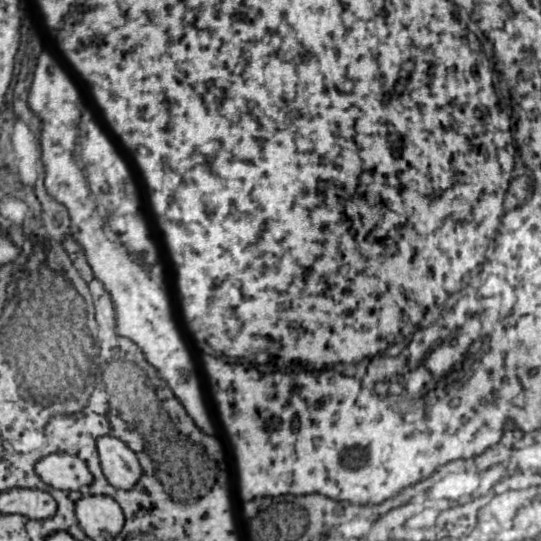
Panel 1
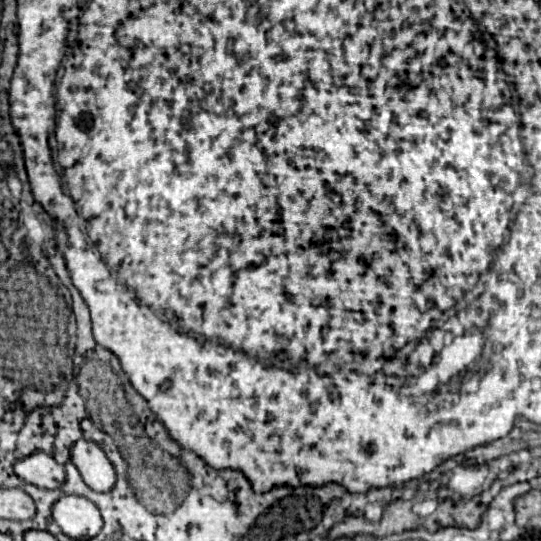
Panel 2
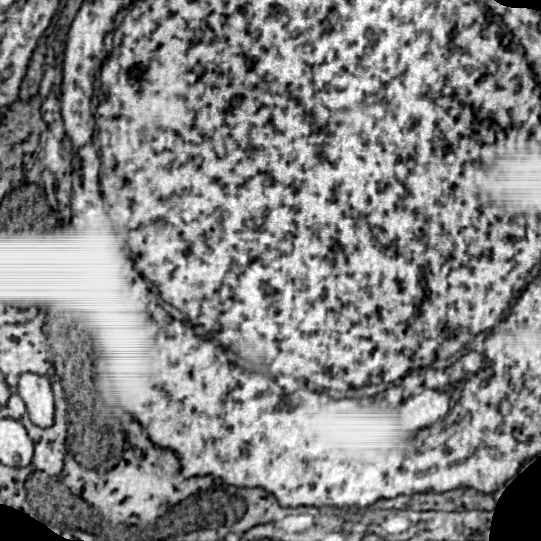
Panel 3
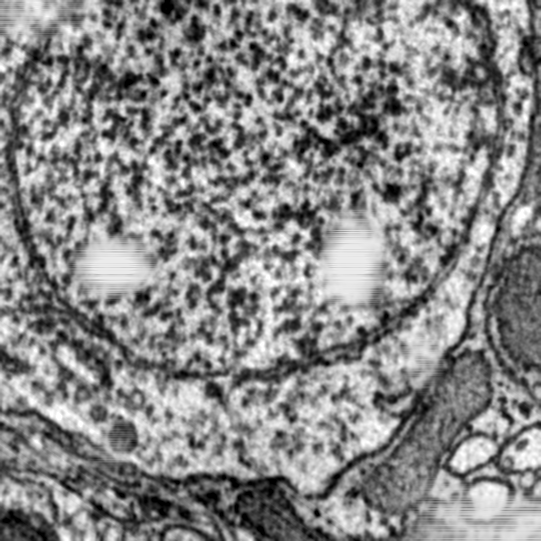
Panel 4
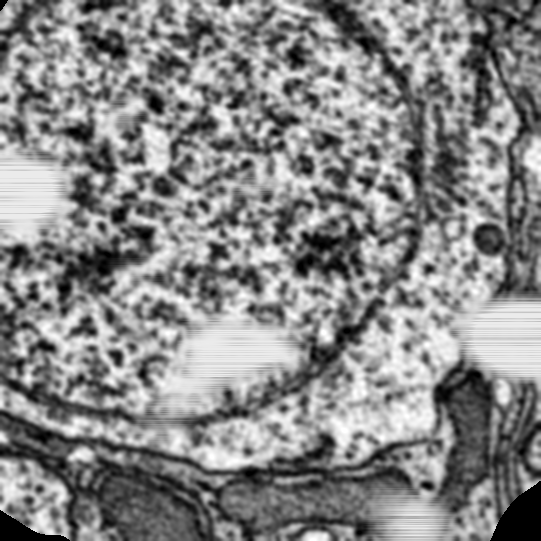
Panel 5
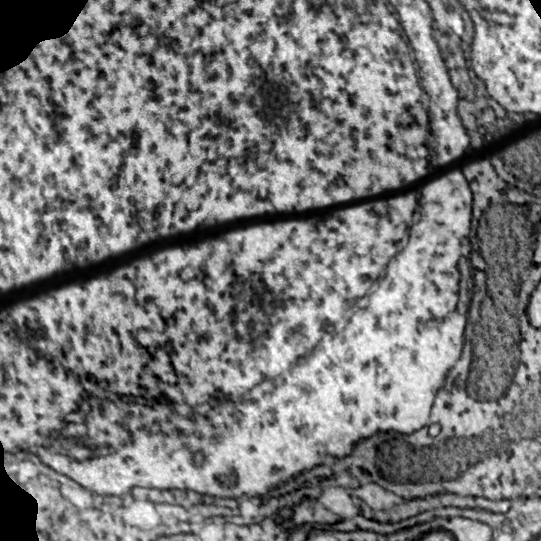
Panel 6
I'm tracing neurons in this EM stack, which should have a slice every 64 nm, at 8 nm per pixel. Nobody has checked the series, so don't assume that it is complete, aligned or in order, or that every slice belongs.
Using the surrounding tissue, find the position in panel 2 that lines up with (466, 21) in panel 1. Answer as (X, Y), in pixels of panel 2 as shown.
(470, 19)

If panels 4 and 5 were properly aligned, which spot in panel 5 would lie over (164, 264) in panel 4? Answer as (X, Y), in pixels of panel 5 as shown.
(322, 178)

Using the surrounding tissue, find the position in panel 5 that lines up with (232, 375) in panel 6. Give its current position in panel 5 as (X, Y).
(389, 242)

